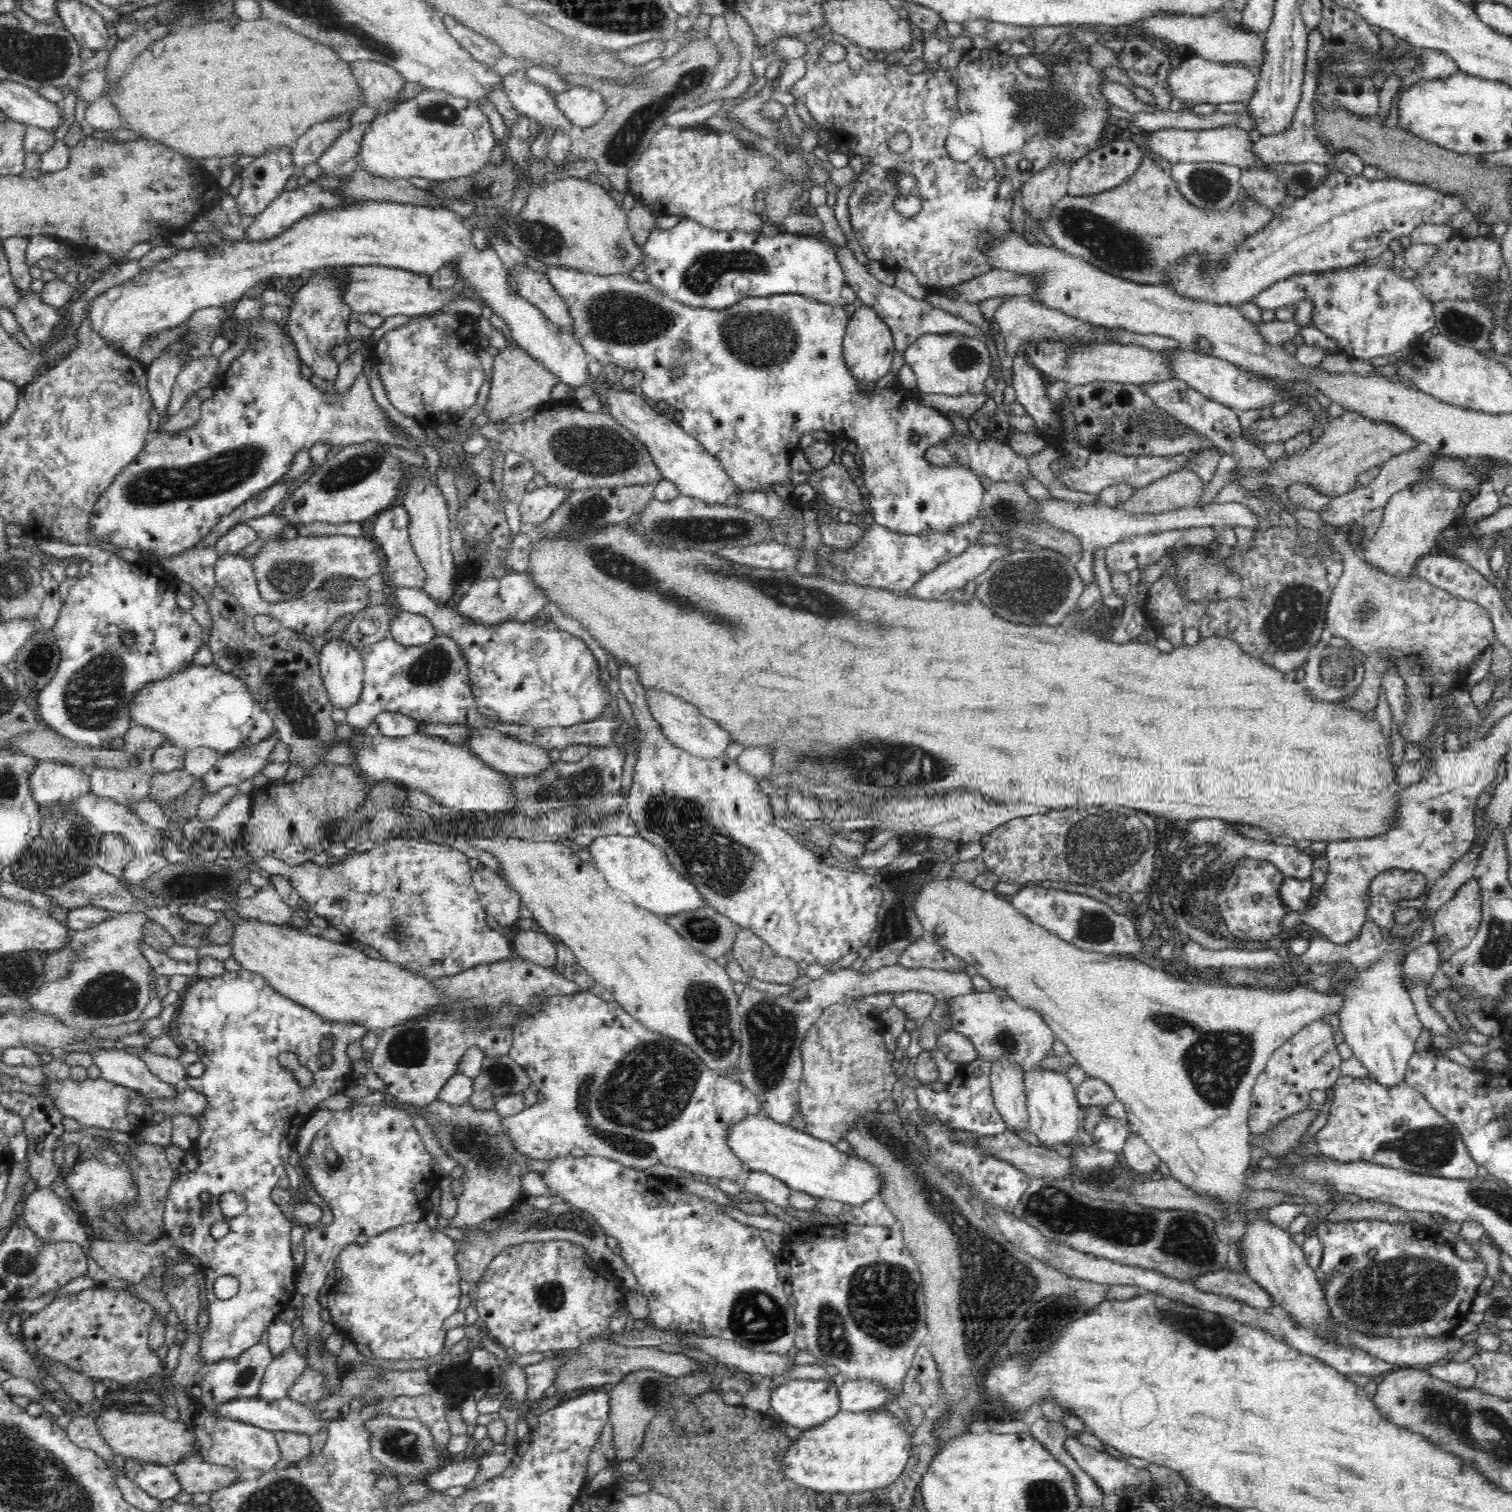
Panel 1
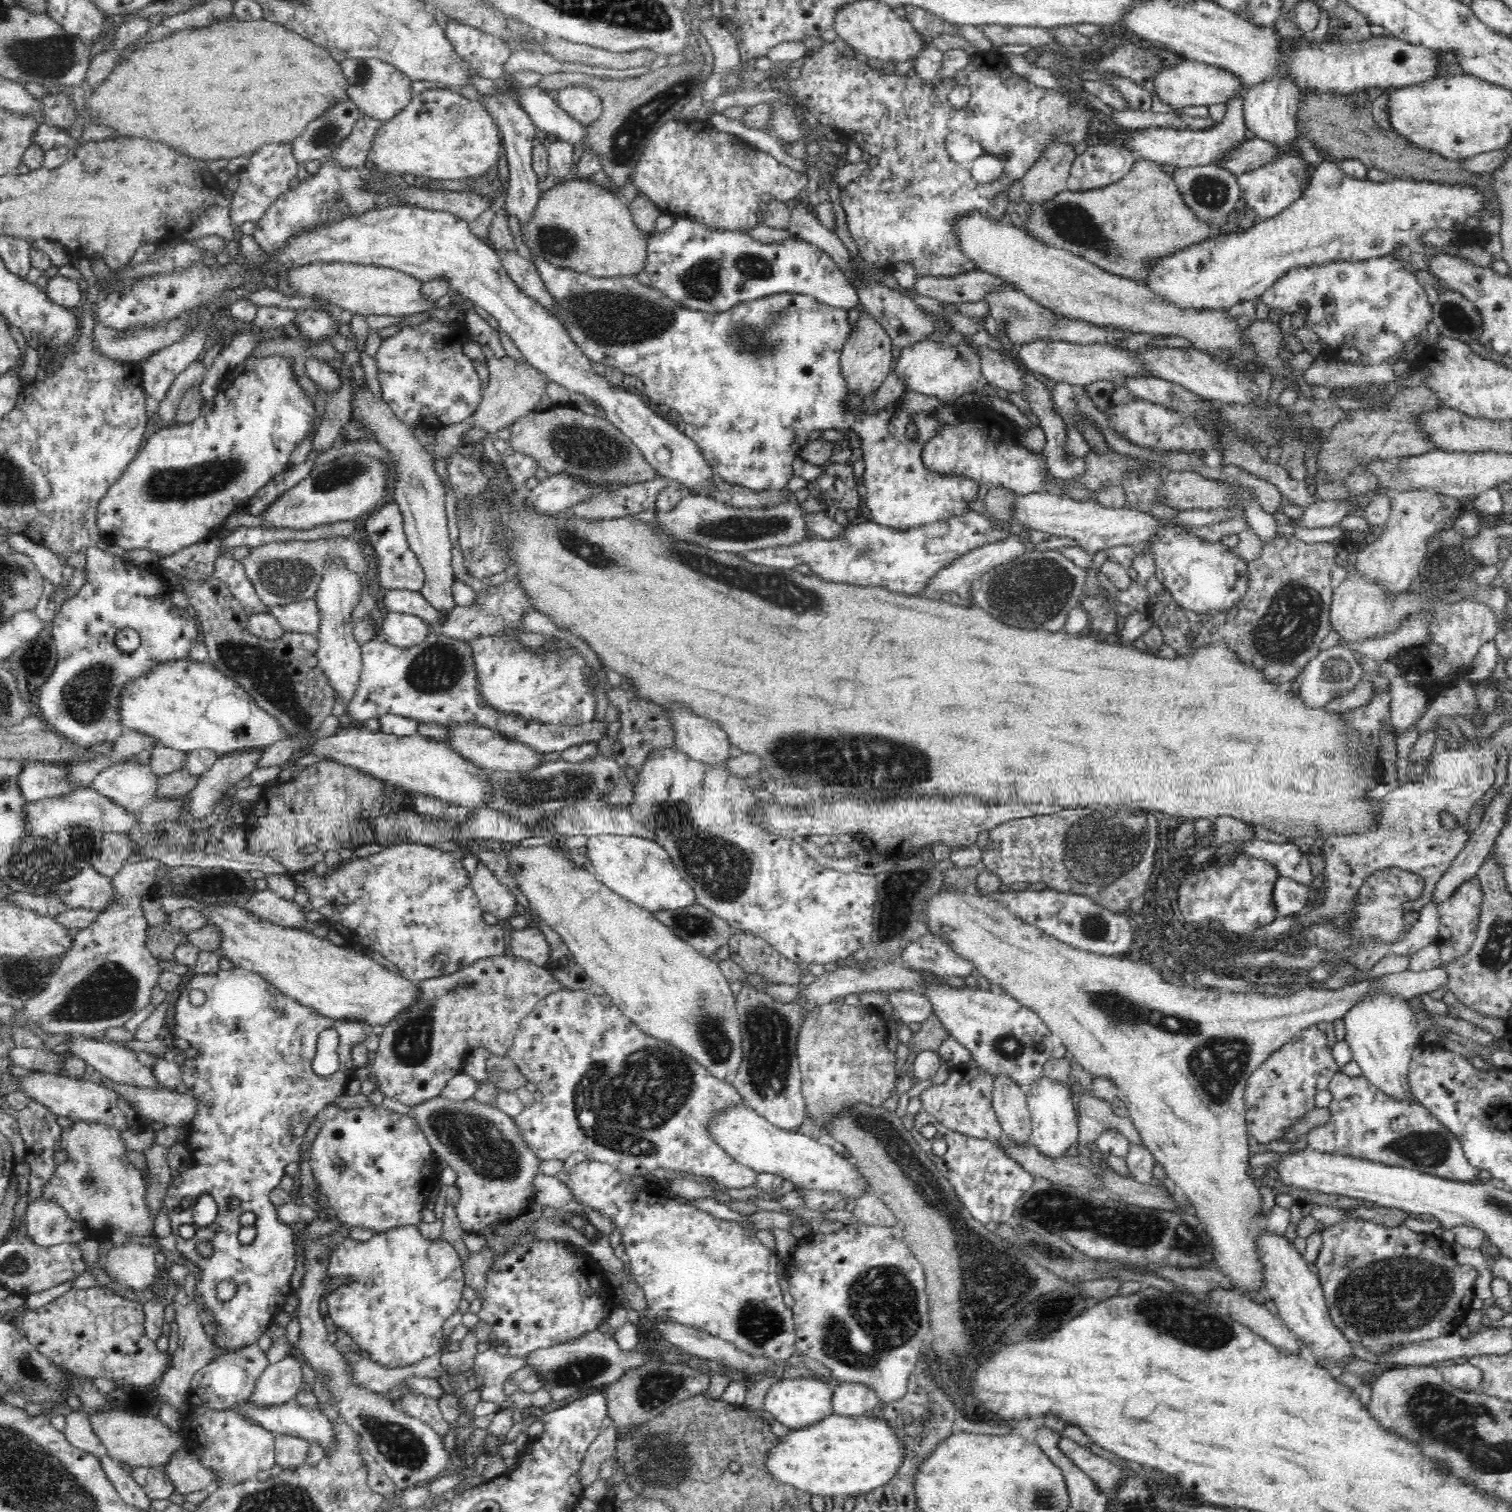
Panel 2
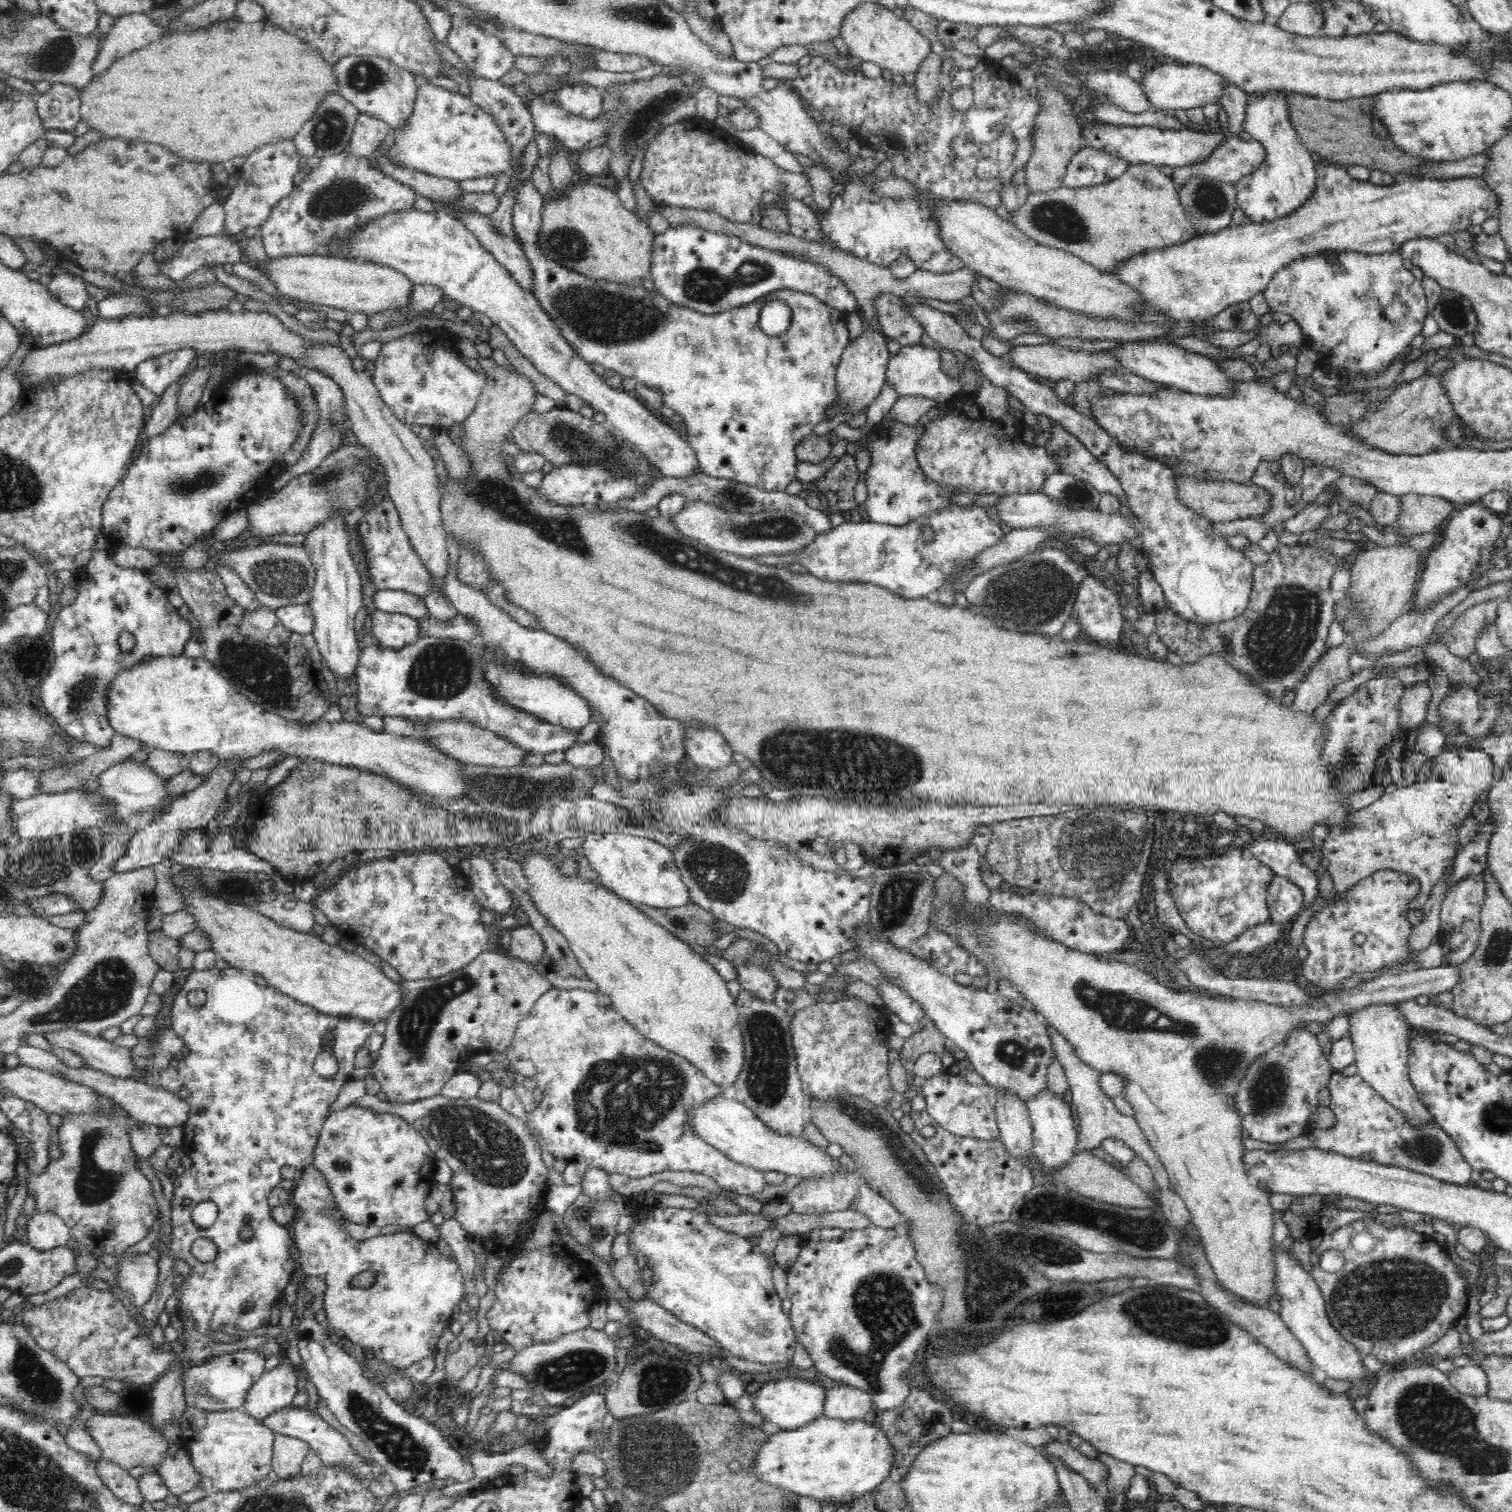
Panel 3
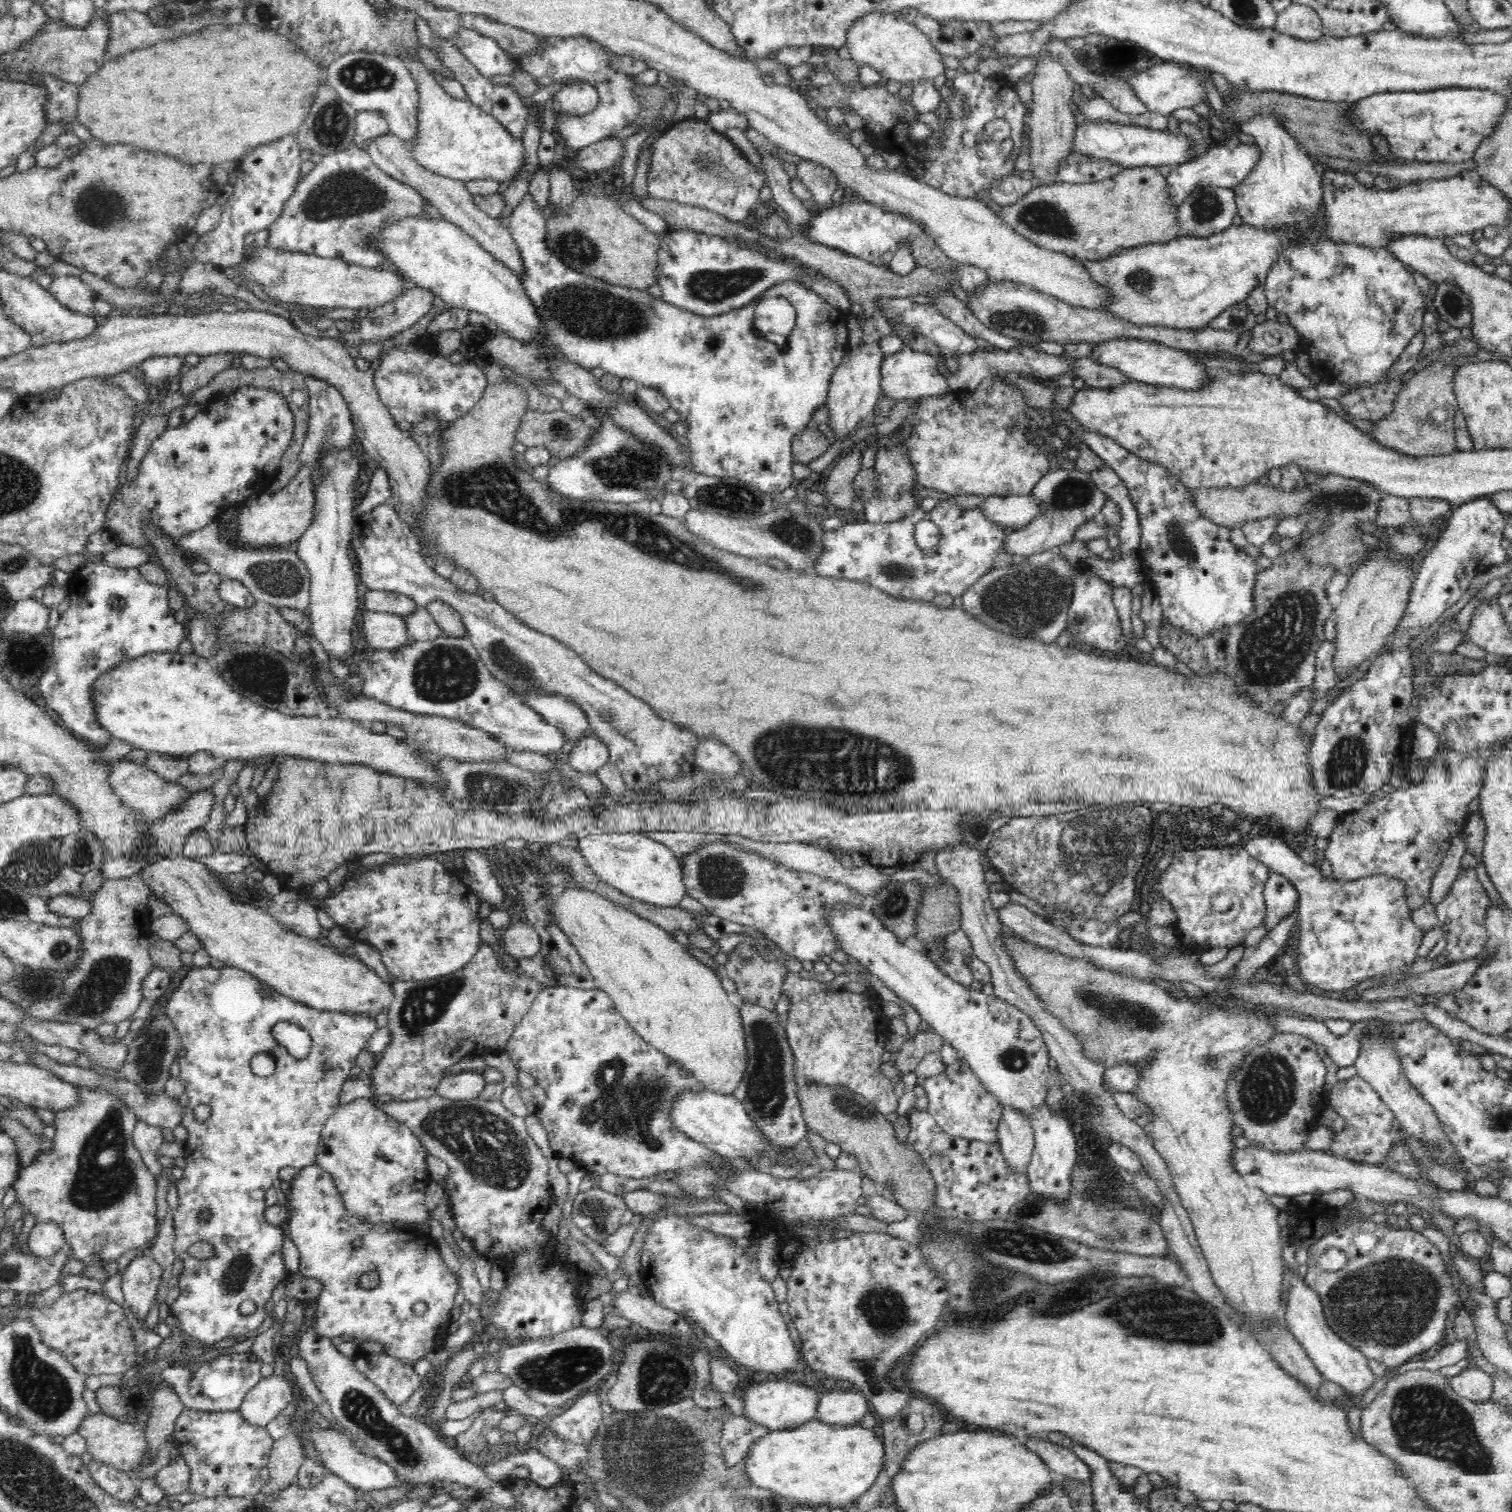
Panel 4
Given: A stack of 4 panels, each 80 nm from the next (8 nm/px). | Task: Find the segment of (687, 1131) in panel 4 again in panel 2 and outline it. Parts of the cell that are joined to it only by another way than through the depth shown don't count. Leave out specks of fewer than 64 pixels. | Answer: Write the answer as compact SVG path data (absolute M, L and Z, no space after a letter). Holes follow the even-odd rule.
M746 1107L729 1109L721 1115L711 1127L715 1140L740 1165L749 1167L758 1173L774 1174L783 1181L794 1184L796 1190L815 1190L824 1194L835 1194L845 1199L849 1205L869 1192L870 1183L854 1164L852 1158L838 1154L832 1149L831 1141L815 1140L798 1131L784 1130L769 1122L764 1116Z

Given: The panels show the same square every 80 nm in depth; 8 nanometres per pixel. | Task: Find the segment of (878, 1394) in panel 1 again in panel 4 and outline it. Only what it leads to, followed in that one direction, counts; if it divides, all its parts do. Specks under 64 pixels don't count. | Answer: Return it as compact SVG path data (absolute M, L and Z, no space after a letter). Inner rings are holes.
M856 1388L824 1393L818 1402L816 1418L836 1425L858 1424L868 1414L868 1397Z

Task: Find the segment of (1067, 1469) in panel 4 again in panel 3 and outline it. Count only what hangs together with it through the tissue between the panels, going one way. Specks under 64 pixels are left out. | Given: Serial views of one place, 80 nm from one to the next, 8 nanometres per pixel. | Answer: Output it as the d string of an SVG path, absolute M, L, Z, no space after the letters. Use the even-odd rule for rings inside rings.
M1051 1440L1043 1446L1043 1452L1045 1454L1054 1453L1056 1457L1064 1459L1064 1463L1072 1470L1084 1475L1090 1484L1101 1491L1106 1489L1108 1476L1110 1476L1108 1465L1097 1458L1092 1458L1082 1451L1078 1451L1071 1445L1070 1441Z

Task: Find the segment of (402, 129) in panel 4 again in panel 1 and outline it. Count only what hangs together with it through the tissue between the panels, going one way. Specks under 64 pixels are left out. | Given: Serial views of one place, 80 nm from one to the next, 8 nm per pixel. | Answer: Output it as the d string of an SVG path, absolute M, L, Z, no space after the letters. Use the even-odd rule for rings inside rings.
M374 59L352 62L350 66L363 90L364 104L378 105L380 113L385 113L398 104L395 98L406 82L395 68Z

